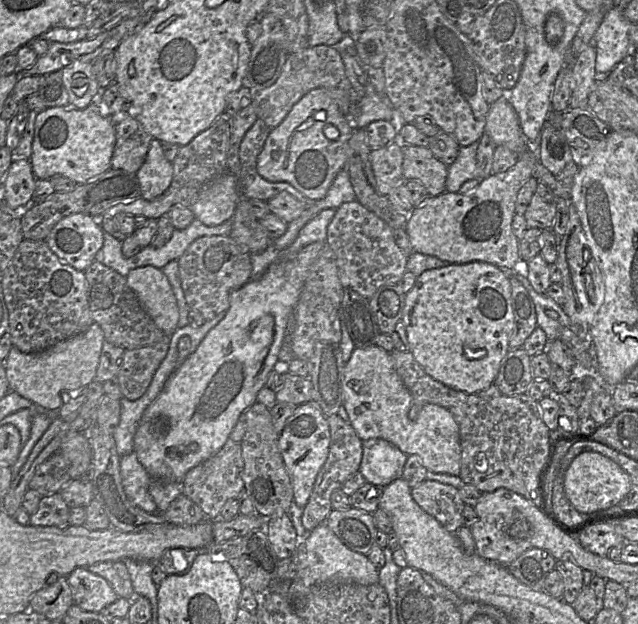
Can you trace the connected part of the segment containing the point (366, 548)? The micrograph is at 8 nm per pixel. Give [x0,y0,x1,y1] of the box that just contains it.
[324,507,378,555]

